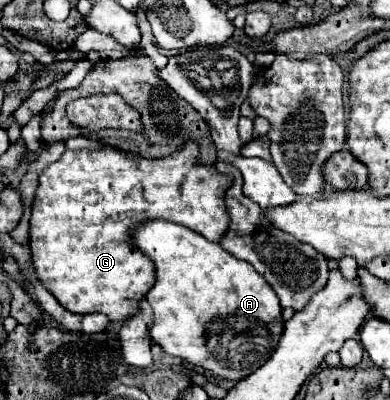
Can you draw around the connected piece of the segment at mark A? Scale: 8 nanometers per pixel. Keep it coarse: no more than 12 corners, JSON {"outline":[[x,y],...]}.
{"outline":[[175,222],[139,224],[157,266],[151,338],[239,382],[283,332],[255,268]]}

